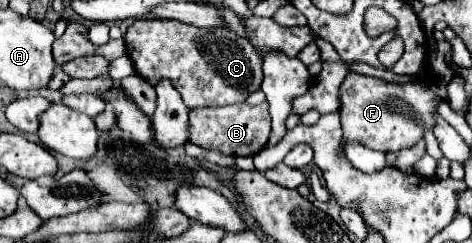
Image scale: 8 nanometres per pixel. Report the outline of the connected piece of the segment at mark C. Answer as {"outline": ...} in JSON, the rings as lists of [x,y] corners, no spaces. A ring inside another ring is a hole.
{"outline":[[[144,18],[130,24],[124,42],[136,74],[152,86],[164,78],[170,80],[190,110],[240,104],[248,92],[258,90],[262,56],[246,42],[246,38],[230,34],[228,30],[198,28],[170,18]]]}

